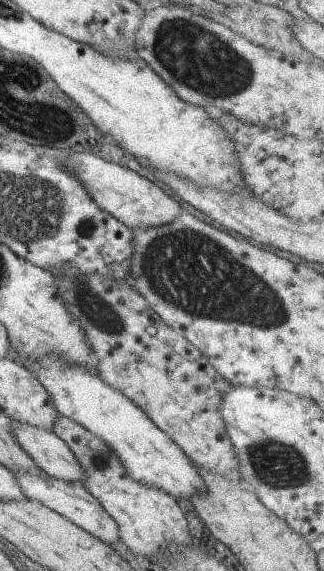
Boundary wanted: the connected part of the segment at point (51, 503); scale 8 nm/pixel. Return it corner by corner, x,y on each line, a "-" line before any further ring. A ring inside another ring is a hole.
19,473
19,477
16,477
18,484
21,485
23,493
27,495
29,500
35,500
43,505
53,509
103,541
103,543
109,546
120,541
119,527
107,511
103,509
103,506
91,495
81,484
77,483
65,483
62,479
55,479
50,475
31,475
30,473

